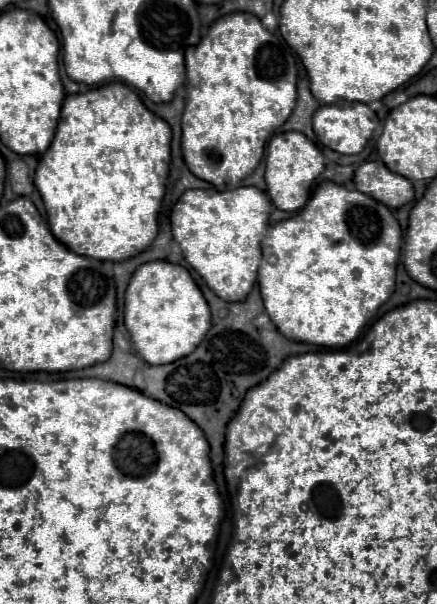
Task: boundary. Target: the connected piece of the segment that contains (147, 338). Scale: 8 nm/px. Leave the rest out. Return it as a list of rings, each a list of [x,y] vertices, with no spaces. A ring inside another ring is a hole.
[[[150,261],[134,271],[126,289],[124,325],[146,363],[164,365],[190,355],[210,329],[210,321],[210,305],[186,267],[170,261]]]

